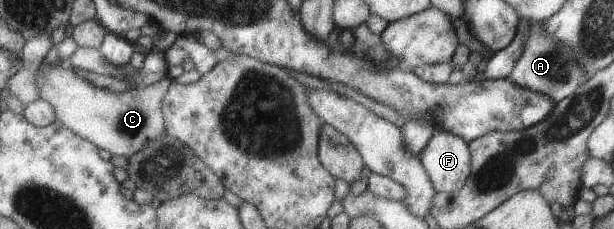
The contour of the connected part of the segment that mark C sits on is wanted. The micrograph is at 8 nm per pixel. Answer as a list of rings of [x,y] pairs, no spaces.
[[[64,61],[49,71],[40,69],[36,76],[40,99],[56,107],[59,121],[81,137],[92,141],[98,148],[109,151],[111,155],[124,155],[127,158],[145,149],[153,140],[167,135],[164,99],[175,81],[177,79],[166,75],[146,89],[135,88],[115,93],[94,86]]]

